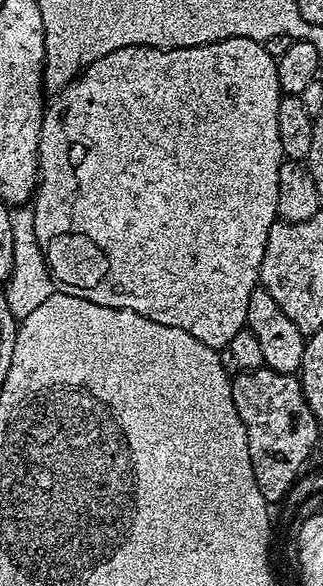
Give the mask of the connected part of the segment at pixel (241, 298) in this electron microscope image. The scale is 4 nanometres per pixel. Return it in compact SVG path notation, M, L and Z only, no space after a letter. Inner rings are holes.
M228 37L215 43L205 43L199 47L175 47L173 49L163 49L160 47L125 47L116 49L100 61L92 61L83 69L76 79L63 87L61 91L49 100L42 117L42 128L40 129L40 145L38 146L38 173L39 181L36 188L36 194L32 199L34 209L34 228L40 249L46 258L46 264L50 270L50 276L54 278L55 284L64 289L65 294L72 297L84 297L96 305L105 307L115 307L121 311L135 311L148 321L156 321L160 325L172 325L176 329L184 329L184 333L192 333L196 341L215 349L229 348L232 337L240 333L240 329L246 326L246 314L248 313L248 297L252 297L254 288L259 286L262 273L262 262L264 261L264 249L268 245L268 233L272 225L278 219L278 182L280 181L280 165L284 161L282 150L280 149L280 133L276 126L276 109L282 100L282 90L278 80L278 65L275 56L269 55L265 51L263 44L256 39L248 37Z

